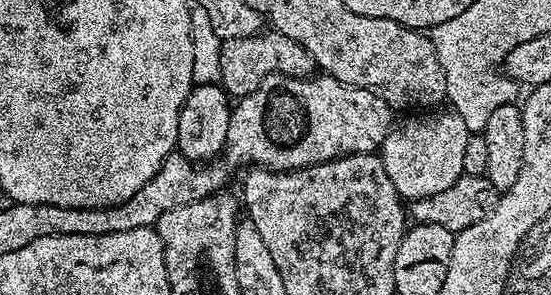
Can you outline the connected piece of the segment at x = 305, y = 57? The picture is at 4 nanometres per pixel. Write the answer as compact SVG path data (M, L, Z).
M273 29L263 30L252 37L236 37L225 40L220 49L220 85L231 97L241 97L252 93L269 75L291 75L304 79L316 71L312 53L300 45L300 41L292 41L292 37L284 37L284 33Z

